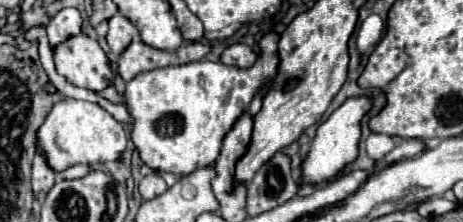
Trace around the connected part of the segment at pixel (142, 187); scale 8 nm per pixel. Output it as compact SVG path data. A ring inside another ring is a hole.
M158 173L146 175L146 177L140 181L140 185L138 185L138 191L140 191L140 195L142 195L144 201L162 195L166 189L168 189L168 185L166 185L166 181L164 181Z

